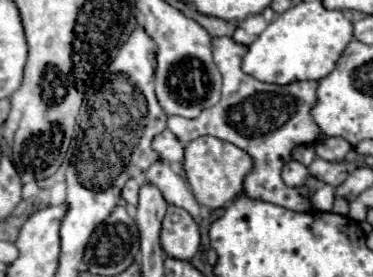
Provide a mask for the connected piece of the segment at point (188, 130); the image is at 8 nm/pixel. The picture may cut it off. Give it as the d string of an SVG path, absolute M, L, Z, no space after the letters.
M212 37L212 55L214 55L214 63L222 73L224 85L222 85L222 99L214 105L204 109L196 119L184 119L180 115L172 115L168 117L168 129L182 141L182 143L190 143L202 135L212 135L218 137L222 141L234 143L236 147L244 149L252 161L254 161L254 169L250 175L244 177L244 191L248 197L254 199L262 199L292 211L310 211L310 203L298 195L298 189L284 185L280 171L282 165L286 161L292 159L292 149L298 145L314 145L322 139L322 131L320 127L316 127L316 123L312 123L312 107L316 105L316 87L318 81L304 81L304 83L288 83L288 85L274 85L274 83L260 83L258 79L252 79L248 73L242 71L242 59L248 53L248 45L236 43L232 37Z

